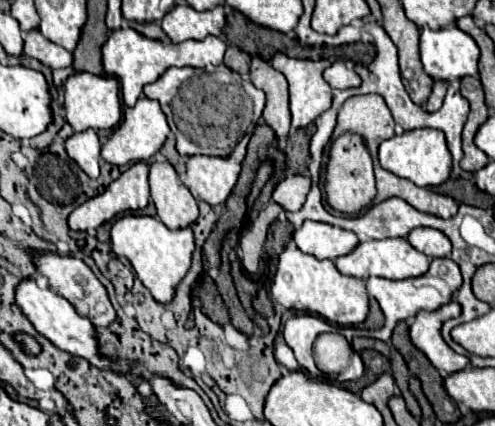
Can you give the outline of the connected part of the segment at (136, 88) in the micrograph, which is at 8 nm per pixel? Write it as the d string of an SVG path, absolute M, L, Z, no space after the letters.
M124 27L114 31L108 41L104 43L102 49L102 61L104 61L104 71L110 77L116 77L122 87L122 97L126 107L134 107L136 101L142 97L142 87L146 83L156 81L166 69L170 67L198 67L206 69L210 65L220 65L224 59L228 45L218 39L218 37L206 37L204 41L182 41L182 43L162 43L162 41L152 41L142 35L138 35L134 29Z

